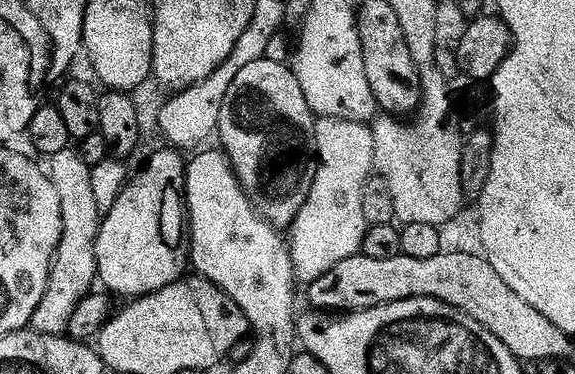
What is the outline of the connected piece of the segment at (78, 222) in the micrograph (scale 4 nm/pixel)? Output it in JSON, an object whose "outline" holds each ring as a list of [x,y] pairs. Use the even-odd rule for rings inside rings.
{"outline":[[[64,148],[48,158],[48,175],[56,186],[60,198],[61,238],[50,265],[48,286],[33,311],[30,326],[38,333],[61,335],[69,322],[75,306],[85,297],[95,283],[95,238],[101,224],[101,215],[93,195],[91,165],[83,162],[75,149]]]}

